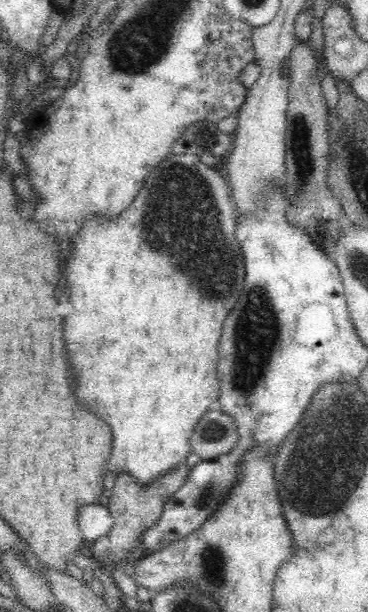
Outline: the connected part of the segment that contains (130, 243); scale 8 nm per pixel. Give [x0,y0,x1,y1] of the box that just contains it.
[62,154,245,486]

